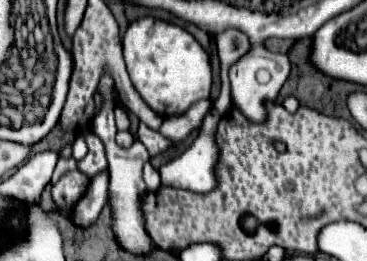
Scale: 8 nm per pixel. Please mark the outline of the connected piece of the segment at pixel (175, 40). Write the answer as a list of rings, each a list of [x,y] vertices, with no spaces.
[[[156,18],[132,22],[124,34],[124,60],[130,80],[142,100],[162,118],[184,114],[194,102],[208,98],[212,88],[210,58],[196,38],[176,24]]]

